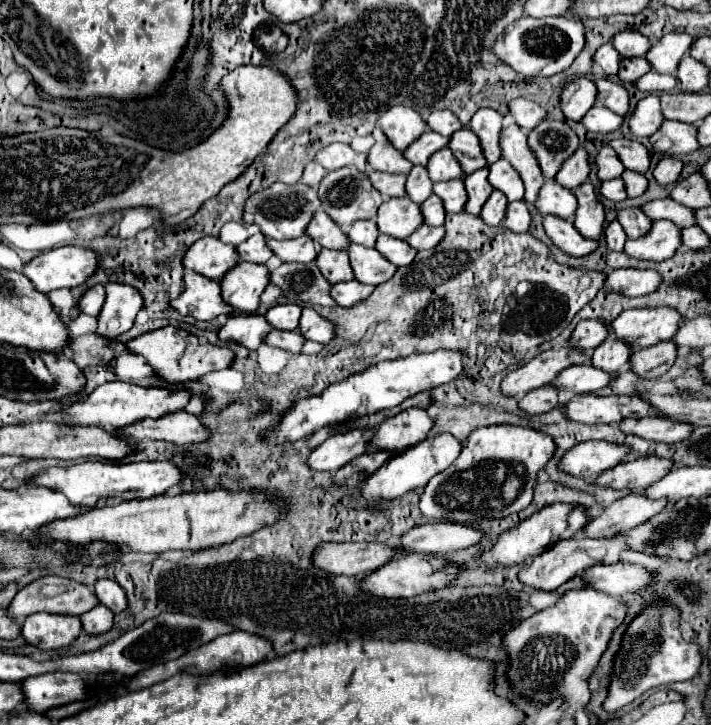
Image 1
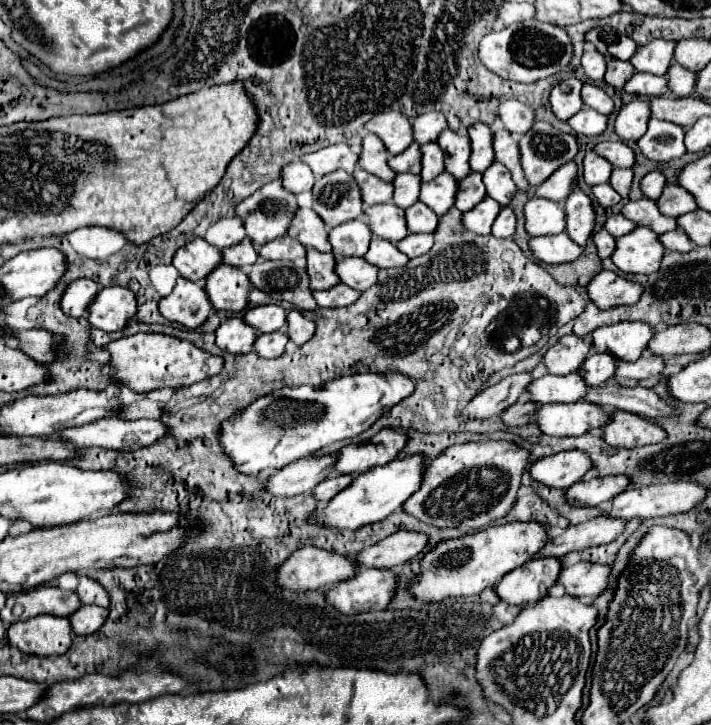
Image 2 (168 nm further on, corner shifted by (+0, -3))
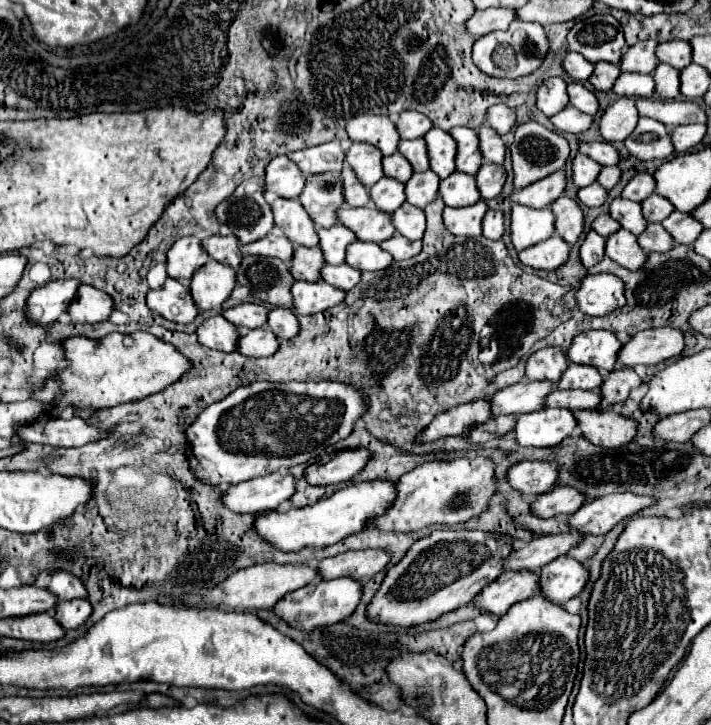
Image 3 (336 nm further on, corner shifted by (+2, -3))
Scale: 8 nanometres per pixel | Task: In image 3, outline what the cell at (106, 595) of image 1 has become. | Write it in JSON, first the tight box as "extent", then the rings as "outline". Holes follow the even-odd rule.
{"extent":[49,570,87,600],"outline":[[[55,570],[51,574],[51,586],[49,590],[59,596],[59,600],[75,600],[75,598],[87,598],[87,588],[83,582],[65,570]]]}

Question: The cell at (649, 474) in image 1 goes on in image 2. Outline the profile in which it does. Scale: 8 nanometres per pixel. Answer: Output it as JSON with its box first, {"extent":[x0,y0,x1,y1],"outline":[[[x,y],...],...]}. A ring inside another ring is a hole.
{"extent":[565,476,629,506],"outline":[[[605,476],[605,478],[587,478],[565,490],[565,498],[571,506],[599,506],[609,502],[613,496],[623,492],[629,486],[627,476]]]}

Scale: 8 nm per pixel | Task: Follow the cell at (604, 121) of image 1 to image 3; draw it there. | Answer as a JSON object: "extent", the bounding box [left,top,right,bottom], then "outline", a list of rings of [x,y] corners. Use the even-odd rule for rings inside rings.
{"extent":[551,106,593,134],"outline":[[[567,106],[567,108],[561,110],[559,114],[551,116],[551,122],[553,122],[555,128],[561,130],[561,132],[579,134],[579,132],[585,132],[585,130],[591,128],[593,116],[589,116],[589,114],[585,114],[585,112],[579,112],[575,106]]]}

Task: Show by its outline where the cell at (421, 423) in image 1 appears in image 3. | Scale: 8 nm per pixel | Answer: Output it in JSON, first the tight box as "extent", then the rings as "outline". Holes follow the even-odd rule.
{"extent":[303,448,371,486],"outline":[[[367,448],[331,452],[321,456],[315,464],[307,466],[303,478],[313,486],[349,482],[353,480],[355,474],[359,474],[365,468],[369,460],[371,460],[371,452]]]}

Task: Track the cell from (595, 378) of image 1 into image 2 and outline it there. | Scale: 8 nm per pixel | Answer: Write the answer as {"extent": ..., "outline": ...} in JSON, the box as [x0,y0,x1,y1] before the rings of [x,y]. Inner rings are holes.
{"extent":[527,372,587,404],"outline":[[[577,372],[569,376],[545,374],[543,378],[533,380],[527,386],[529,400],[535,404],[561,404],[561,402],[579,402],[587,392],[585,382]]]}

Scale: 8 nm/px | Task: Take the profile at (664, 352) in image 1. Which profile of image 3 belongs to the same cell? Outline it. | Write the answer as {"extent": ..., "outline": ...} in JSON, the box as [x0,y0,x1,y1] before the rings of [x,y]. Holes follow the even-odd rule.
{"extent":[601,366,643,408],"outline":[[[619,366],[615,368],[605,382],[601,384],[601,392],[603,392],[603,408],[615,402],[623,402],[627,400],[631,388],[637,388],[639,384],[643,384],[643,380],[639,378],[639,374],[631,368],[631,366]]]}

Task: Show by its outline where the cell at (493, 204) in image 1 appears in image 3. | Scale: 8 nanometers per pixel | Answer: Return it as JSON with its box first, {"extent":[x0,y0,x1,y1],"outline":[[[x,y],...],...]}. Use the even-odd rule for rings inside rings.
{"extent":[443,200,487,236],"outline":[[[479,200],[467,208],[445,208],[443,222],[449,232],[455,236],[481,236],[483,216],[487,212],[487,204]]]}

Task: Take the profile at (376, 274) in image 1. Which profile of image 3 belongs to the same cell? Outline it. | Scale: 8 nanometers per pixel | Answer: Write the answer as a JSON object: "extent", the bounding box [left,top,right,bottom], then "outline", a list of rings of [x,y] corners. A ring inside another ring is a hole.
{"extent":[321,264,361,290],"outline":[[[325,264],[323,266],[323,272],[321,272],[323,280],[329,282],[331,286],[337,286],[341,290],[351,290],[359,284],[361,280],[361,272],[347,266],[347,264],[341,264],[341,266],[331,266],[331,264]]]}

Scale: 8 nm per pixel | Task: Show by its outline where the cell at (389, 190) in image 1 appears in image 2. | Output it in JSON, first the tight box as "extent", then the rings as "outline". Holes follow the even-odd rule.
{"extent":[353,166,393,206],"outline":[[[359,166],[355,168],[353,178],[357,180],[357,184],[359,184],[359,188],[361,188],[361,198],[363,198],[363,202],[365,202],[367,206],[391,202],[391,198],[393,198],[393,184],[379,180],[377,176],[365,172],[365,170],[359,168]]]}

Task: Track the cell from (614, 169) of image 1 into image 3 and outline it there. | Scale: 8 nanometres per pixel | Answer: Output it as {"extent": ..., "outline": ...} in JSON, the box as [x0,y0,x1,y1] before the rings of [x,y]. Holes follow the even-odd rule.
{"extent":[573,154,601,188],"outline":[[[577,154],[575,160],[573,160],[573,182],[577,188],[583,188],[583,186],[589,186],[597,180],[599,172],[601,172],[601,164],[597,164],[595,160],[591,160],[589,156],[585,154]]]}

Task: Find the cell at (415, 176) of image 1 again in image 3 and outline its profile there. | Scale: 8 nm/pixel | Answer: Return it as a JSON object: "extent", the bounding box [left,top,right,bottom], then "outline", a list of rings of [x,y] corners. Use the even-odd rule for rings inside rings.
{"extent":[371,178,405,212],"outline":[[[381,178],[371,188],[371,200],[375,206],[379,206],[383,212],[395,212],[405,202],[405,184],[393,178]]]}

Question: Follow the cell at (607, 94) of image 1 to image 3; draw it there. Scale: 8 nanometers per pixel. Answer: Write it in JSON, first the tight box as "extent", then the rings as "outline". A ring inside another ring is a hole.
{"extent":[567,82,599,116],"outline":[[[571,82],[571,84],[567,86],[567,94],[569,94],[569,102],[571,102],[577,110],[581,110],[581,112],[585,112],[585,114],[591,114],[591,116],[597,114],[599,102],[597,102],[595,94],[593,94],[587,86],[583,86],[583,84],[579,84],[579,82]]]}

